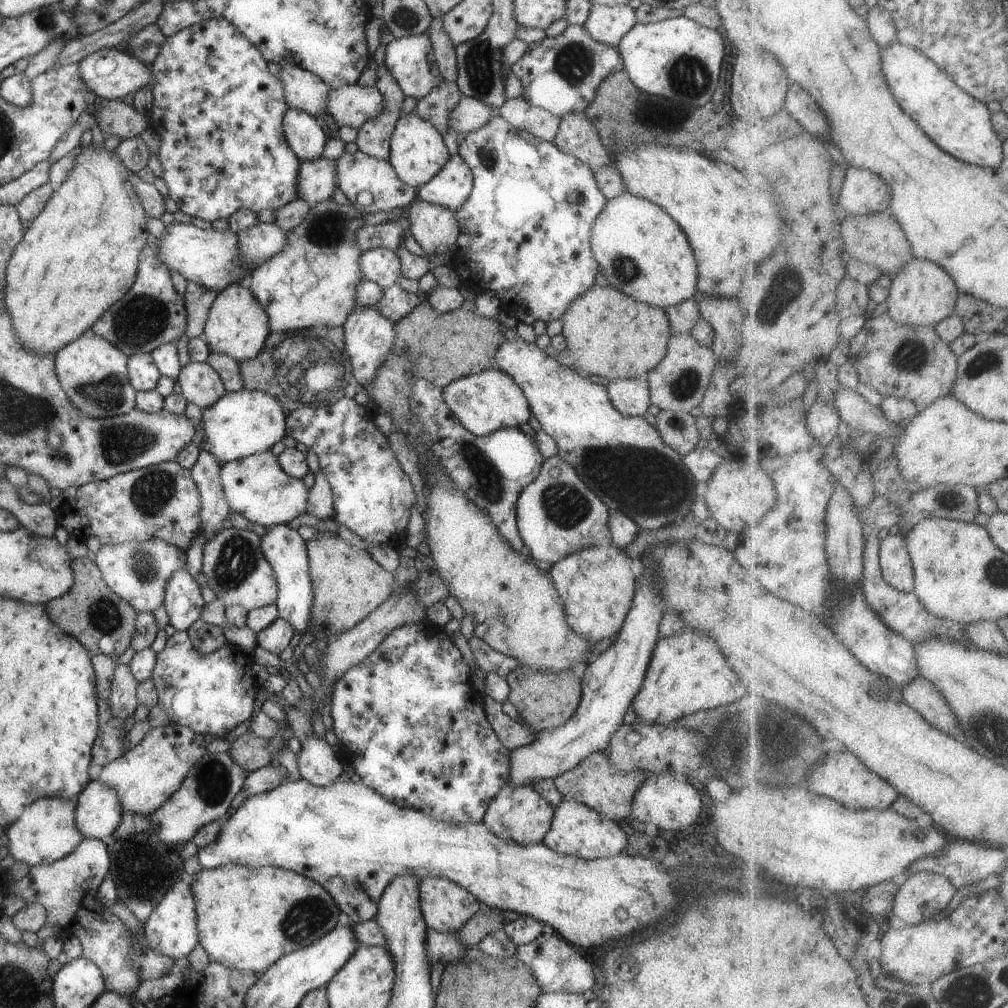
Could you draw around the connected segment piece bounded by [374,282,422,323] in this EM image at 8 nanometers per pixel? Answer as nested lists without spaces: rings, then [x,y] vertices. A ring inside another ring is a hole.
[[[400,283],[392,284],[384,289],[382,300],[374,306],[380,314],[384,314],[384,318],[388,318],[393,323],[402,320],[404,316],[408,316],[414,308],[422,302],[420,294],[410,293],[400,287]]]

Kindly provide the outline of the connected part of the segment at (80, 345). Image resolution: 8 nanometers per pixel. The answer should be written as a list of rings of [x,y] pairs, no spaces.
[[[88,329],[55,354],[56,376],[70,402],[90,418],[112,418],[135,408],[137,392],[128,380],[128,358],[119,348]]]

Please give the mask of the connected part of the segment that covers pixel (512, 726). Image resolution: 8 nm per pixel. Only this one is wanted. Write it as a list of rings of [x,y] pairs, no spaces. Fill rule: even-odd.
[[[484,696],[484,710],[488,724],[496,733],[500,744],[504,744],[504,748],[512,751],[526,744],[532,744],[532,740],[536,740],[536,733],[531,728],[521,720],[514,720],[504,714],[502,703]]]

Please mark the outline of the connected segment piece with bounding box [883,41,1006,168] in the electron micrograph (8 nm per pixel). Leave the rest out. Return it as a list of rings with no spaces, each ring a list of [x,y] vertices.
[[[894,42],[888,48],[883,48],[884,66],[888,72],[888,80],[892,84],[892,92],[896,92],[896,100],[900,101],[904,110],[912,116],[916,116],[916,120],[920,120],[922,128],[948,152],[954,156],[984,168],[1000,168],[1006,160],[1005,140],[996,130],[994,114],[988,108],[988,104],[978,100],[971,93],[966,92],[956,81],[944,70],[938,62],[928,58],[920,49],[902,44],[902,42]]]

